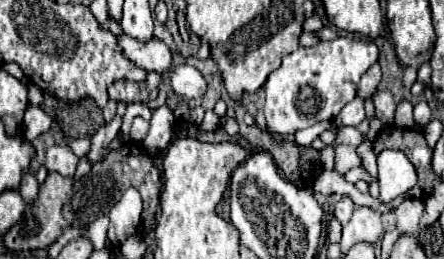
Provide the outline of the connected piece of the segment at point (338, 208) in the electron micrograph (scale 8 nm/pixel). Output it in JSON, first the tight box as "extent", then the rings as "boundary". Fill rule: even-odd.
{"extent":[333,195,355,225],"boundary":[[[345,195],[345,197],[335,205],[335,209],[333,209],[333,217],[335,217],[341,225],[345,225],[345,223],[349,221],[349,217],[351,217],[353,209],[355,209],[355,205],[353,205],[351,197],[349,197],[349,195]]]}

